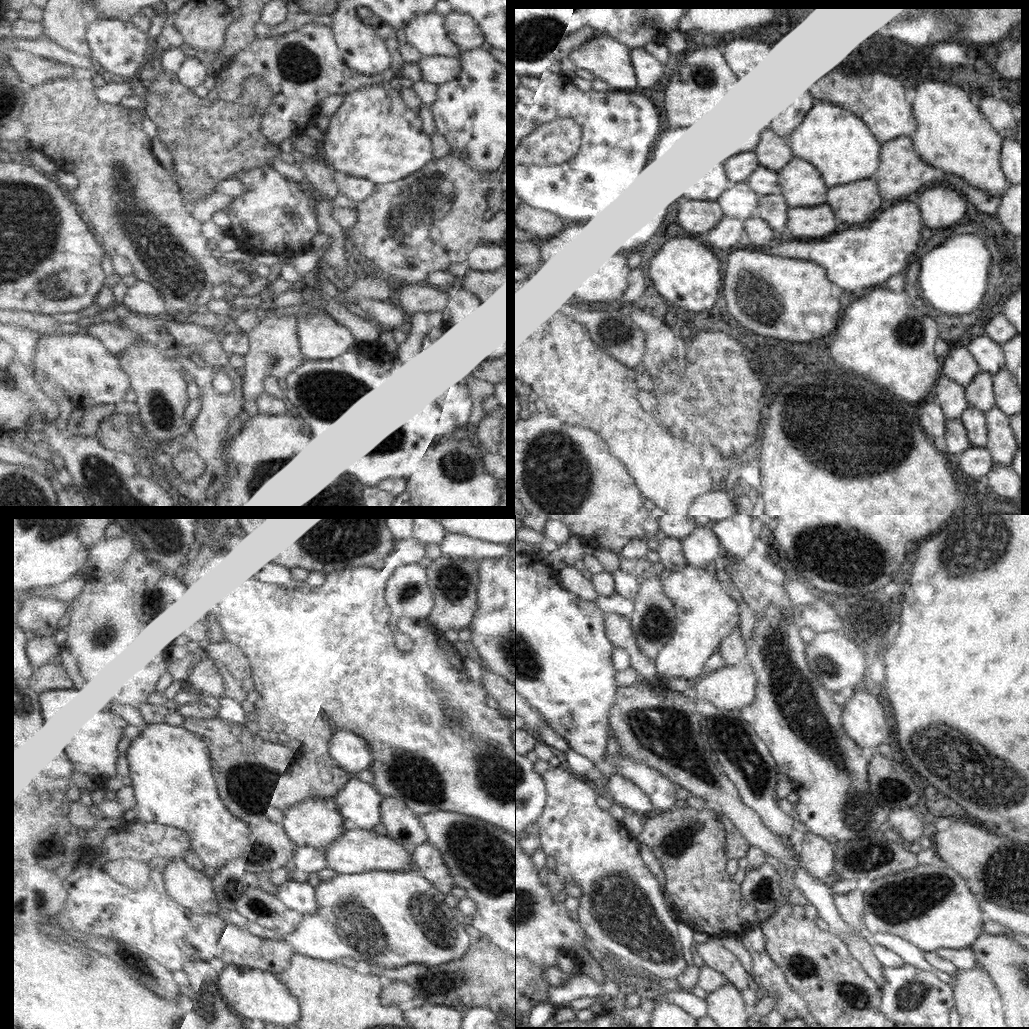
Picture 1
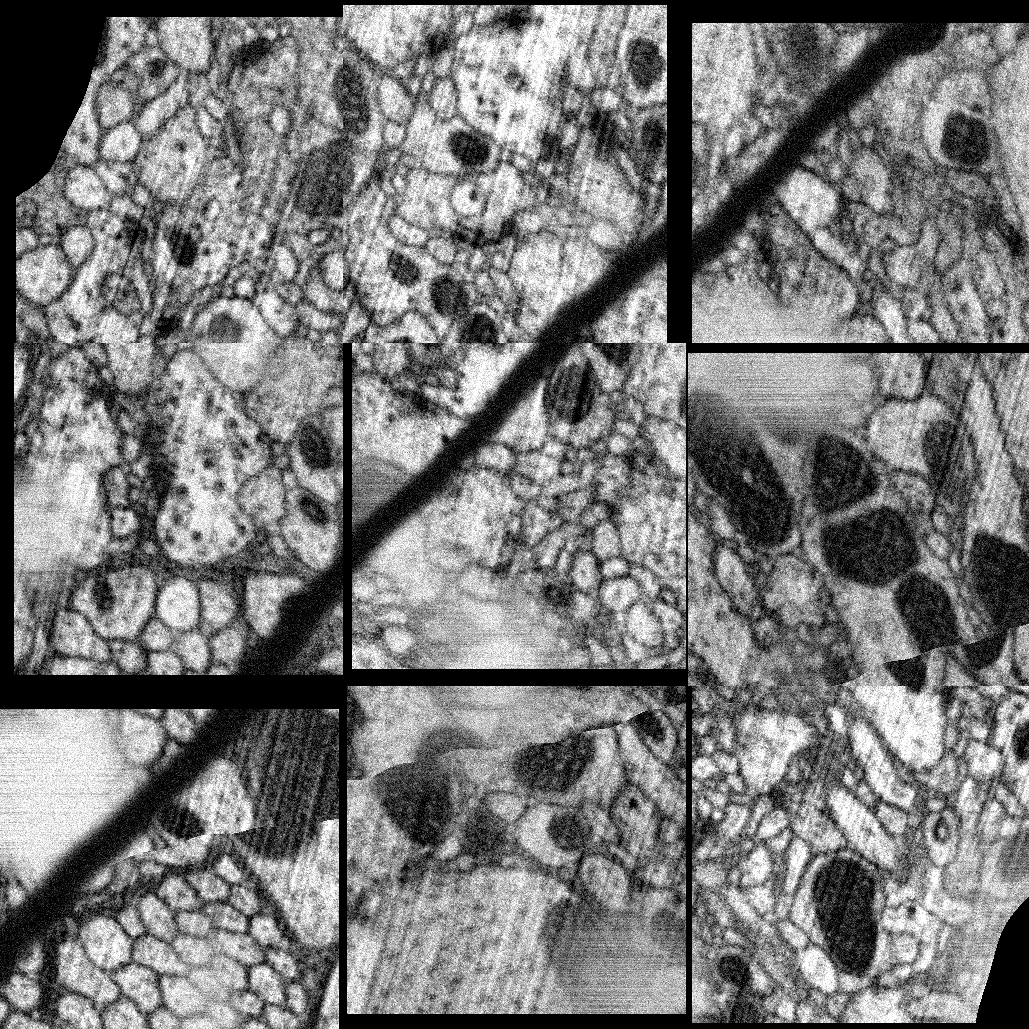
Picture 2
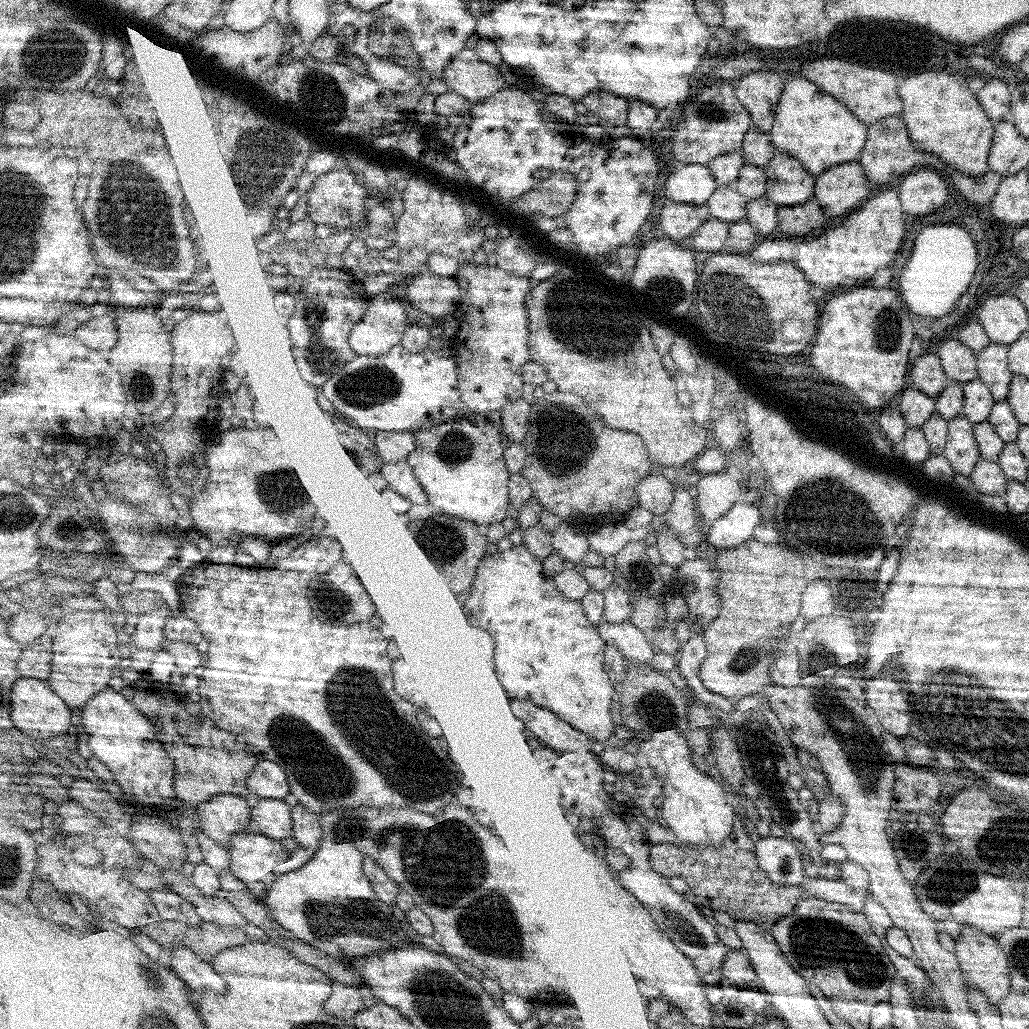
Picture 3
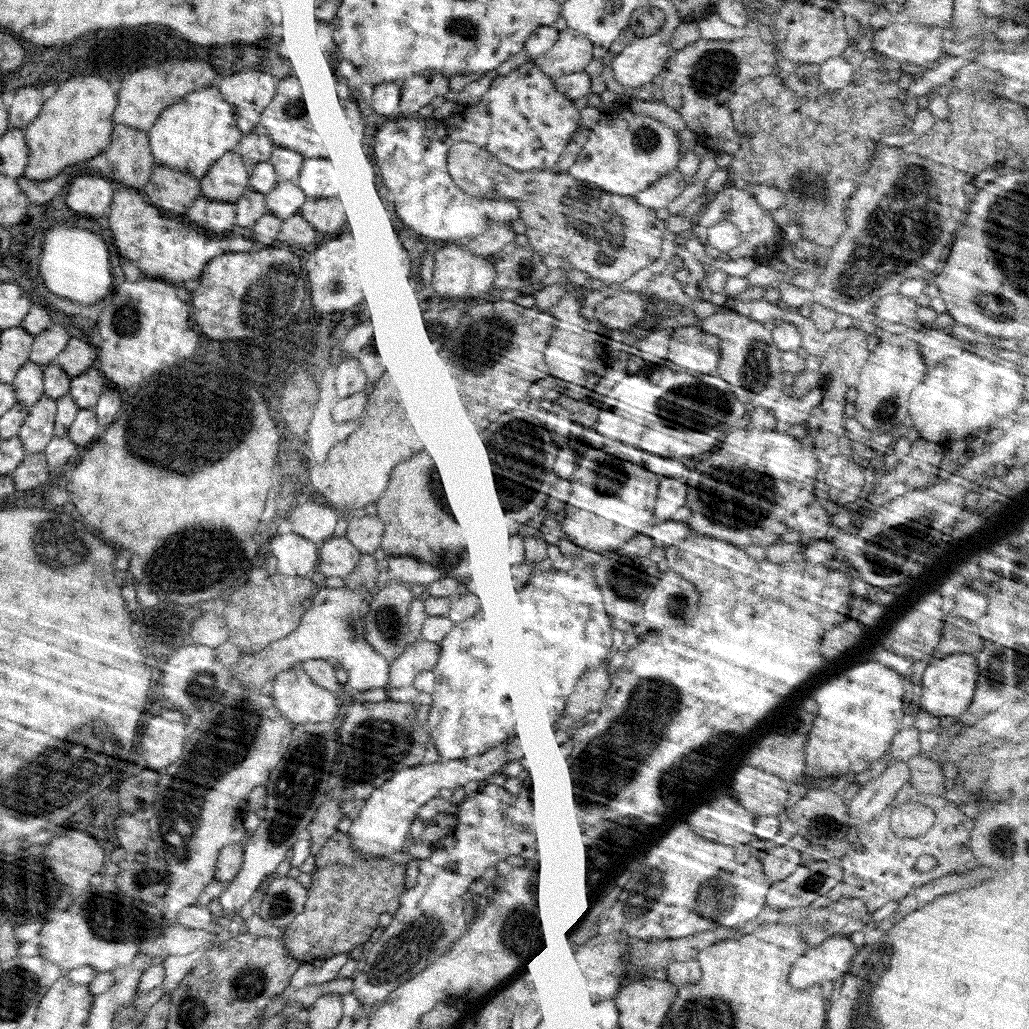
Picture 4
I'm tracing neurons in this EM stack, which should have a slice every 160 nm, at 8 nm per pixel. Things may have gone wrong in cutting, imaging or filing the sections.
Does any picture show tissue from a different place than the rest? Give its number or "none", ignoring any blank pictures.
none

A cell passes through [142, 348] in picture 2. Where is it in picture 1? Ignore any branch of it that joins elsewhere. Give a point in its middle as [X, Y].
[428, 34]

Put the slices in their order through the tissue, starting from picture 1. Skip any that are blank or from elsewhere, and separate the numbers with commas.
1, 4, 3, 2

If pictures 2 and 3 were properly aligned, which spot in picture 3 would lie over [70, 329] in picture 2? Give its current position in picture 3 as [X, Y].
[446, 8]

